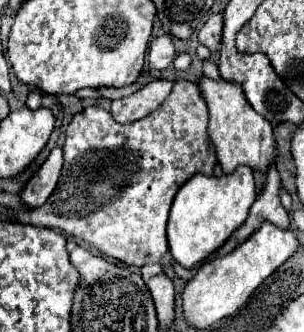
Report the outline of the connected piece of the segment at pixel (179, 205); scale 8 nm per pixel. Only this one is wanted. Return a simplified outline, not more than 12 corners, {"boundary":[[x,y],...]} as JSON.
{"boundary":[[252,169],[188,179],[168,219],[186,269],[212,255],[256,199]]}

